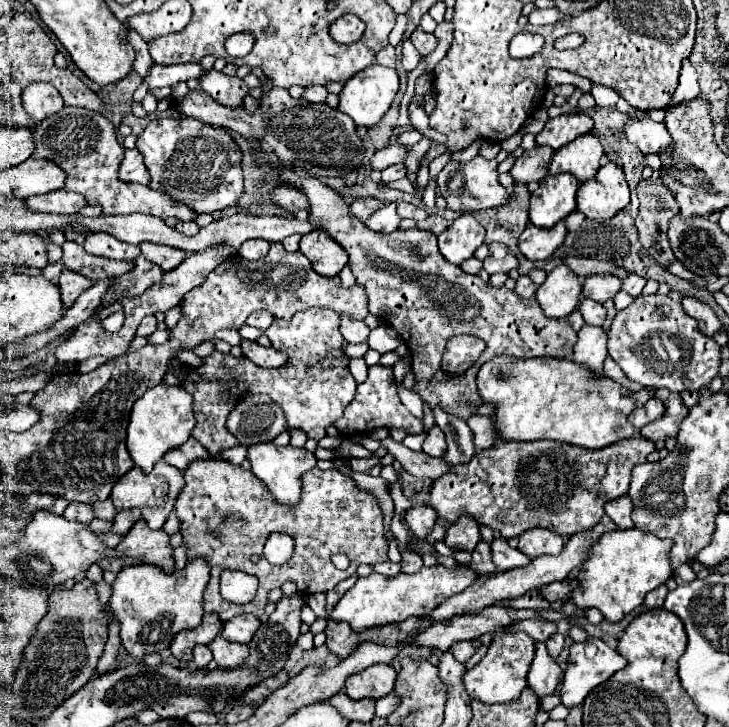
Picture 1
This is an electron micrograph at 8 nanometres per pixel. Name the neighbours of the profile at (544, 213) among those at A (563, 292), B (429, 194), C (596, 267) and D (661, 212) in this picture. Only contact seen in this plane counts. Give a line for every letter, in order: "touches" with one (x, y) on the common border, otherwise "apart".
A: apart
B: apart
C: apart
D: apart

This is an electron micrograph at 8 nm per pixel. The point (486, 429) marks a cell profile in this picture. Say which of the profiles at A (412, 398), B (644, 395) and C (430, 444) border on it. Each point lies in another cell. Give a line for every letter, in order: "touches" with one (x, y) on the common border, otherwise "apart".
A: apart
B: touches (496, 426)
C: apart

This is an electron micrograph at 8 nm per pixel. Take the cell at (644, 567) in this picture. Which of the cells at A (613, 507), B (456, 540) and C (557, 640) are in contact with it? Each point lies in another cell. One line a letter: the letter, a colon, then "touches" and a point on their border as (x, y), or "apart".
A: touches (625, 529)
B: apart
C: apart

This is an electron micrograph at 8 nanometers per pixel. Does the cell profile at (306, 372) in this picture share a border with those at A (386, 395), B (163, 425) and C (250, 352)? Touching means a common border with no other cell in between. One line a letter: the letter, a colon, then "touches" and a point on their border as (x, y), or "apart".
A: touches (348, 403)
B: touches (192, 407)
C: touches (271, 367)

